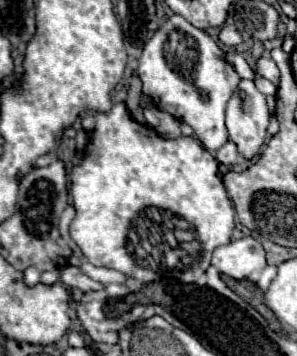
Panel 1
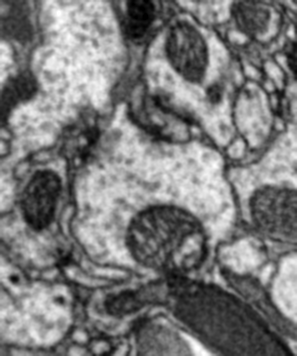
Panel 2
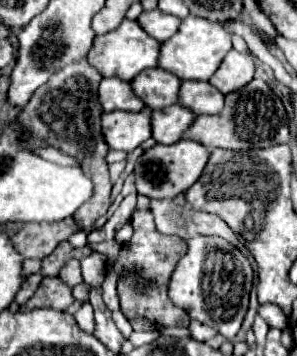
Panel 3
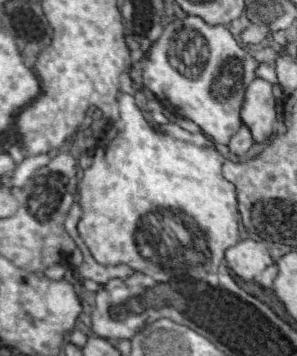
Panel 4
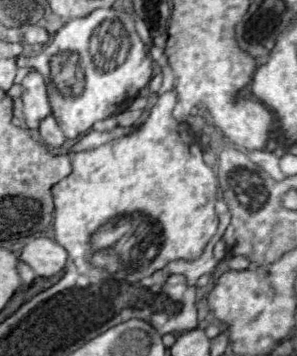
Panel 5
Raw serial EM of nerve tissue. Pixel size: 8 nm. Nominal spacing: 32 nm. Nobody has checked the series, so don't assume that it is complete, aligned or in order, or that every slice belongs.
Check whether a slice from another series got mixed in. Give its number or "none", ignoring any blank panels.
3

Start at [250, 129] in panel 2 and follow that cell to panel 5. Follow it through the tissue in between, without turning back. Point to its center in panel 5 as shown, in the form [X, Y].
[36, 107]

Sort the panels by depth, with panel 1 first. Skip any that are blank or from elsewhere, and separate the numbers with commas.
1, 2, 4, 5

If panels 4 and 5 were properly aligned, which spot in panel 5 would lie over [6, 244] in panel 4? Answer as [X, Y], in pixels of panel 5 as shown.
[289, 237]

